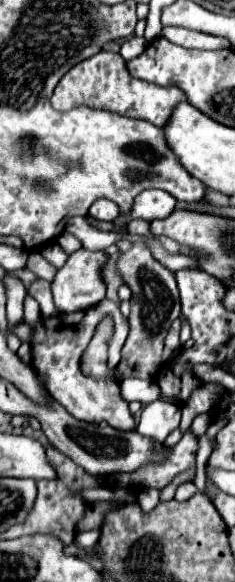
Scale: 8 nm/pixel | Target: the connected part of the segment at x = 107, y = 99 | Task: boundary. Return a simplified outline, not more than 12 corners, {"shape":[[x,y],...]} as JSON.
{"shape":[[100,51],[56,85],[52,107],[78,105],[164,125],[186,101],[176,87],[134,79]]}

